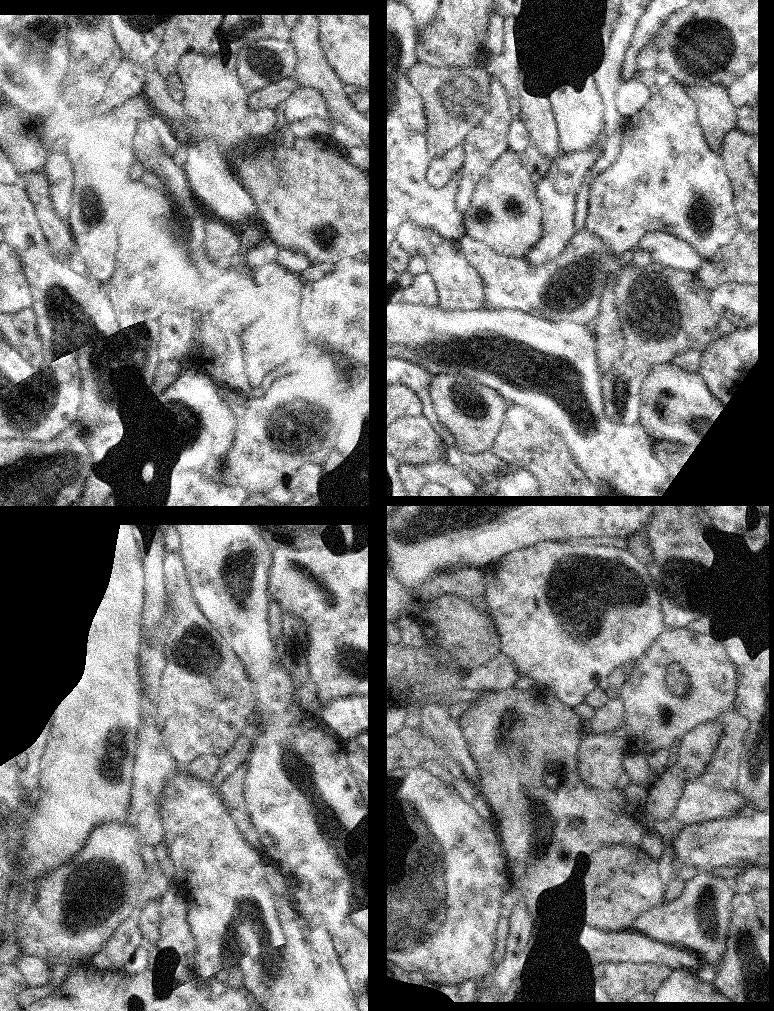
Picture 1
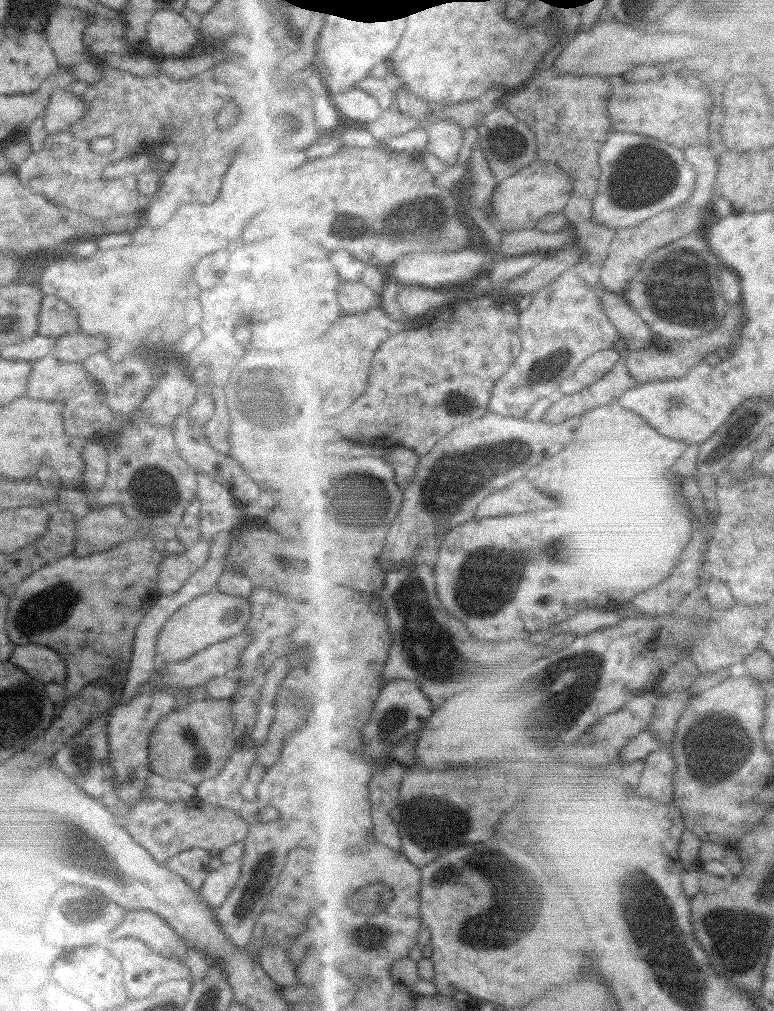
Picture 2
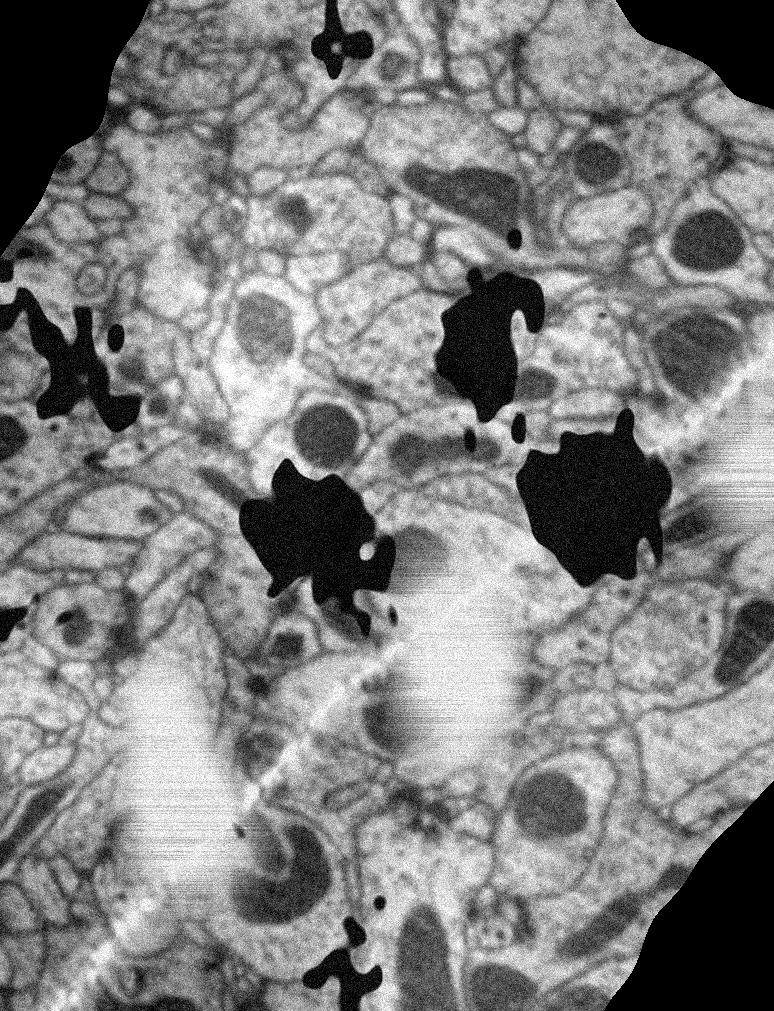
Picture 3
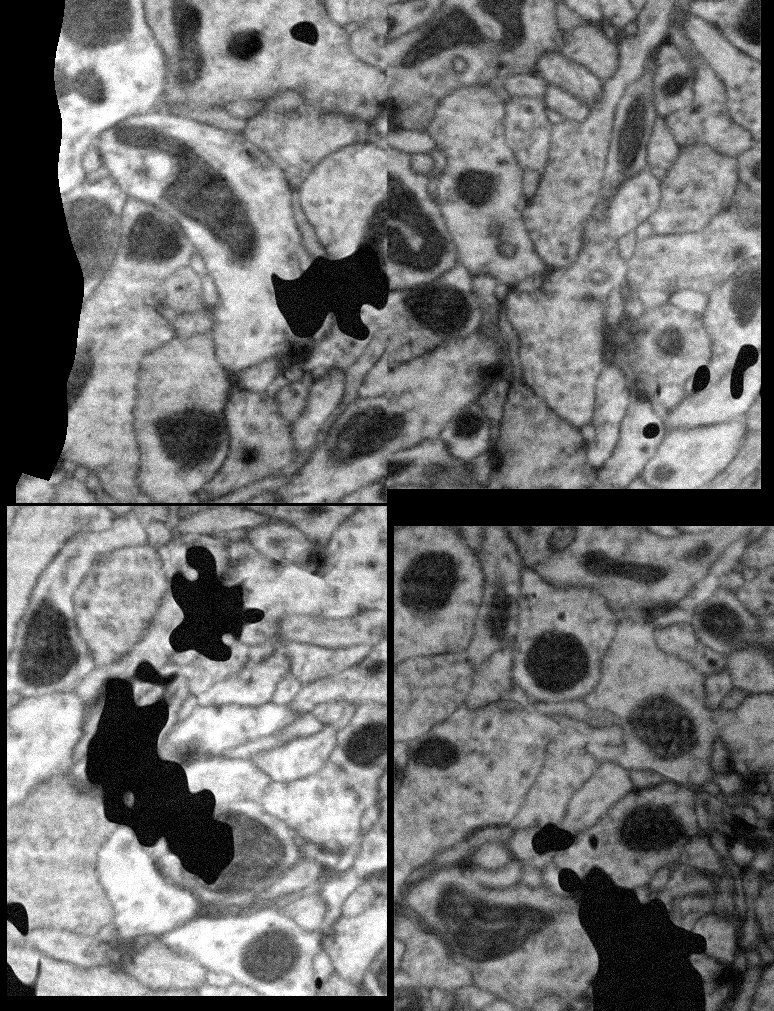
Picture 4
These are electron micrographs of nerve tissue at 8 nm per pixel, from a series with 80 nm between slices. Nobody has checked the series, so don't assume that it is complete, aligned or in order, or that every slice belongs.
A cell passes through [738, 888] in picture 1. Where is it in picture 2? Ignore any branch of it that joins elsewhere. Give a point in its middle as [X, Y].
[150, 927]

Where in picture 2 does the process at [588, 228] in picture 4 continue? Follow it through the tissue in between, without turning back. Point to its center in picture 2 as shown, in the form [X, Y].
[216, 889]

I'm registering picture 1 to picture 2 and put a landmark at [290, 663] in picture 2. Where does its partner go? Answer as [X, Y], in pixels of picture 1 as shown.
[487, 80]

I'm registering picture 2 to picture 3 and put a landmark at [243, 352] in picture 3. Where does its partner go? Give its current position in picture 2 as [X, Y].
[251, 430]

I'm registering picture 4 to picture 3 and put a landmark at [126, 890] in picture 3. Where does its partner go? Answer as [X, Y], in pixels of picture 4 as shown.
[514, 130]

